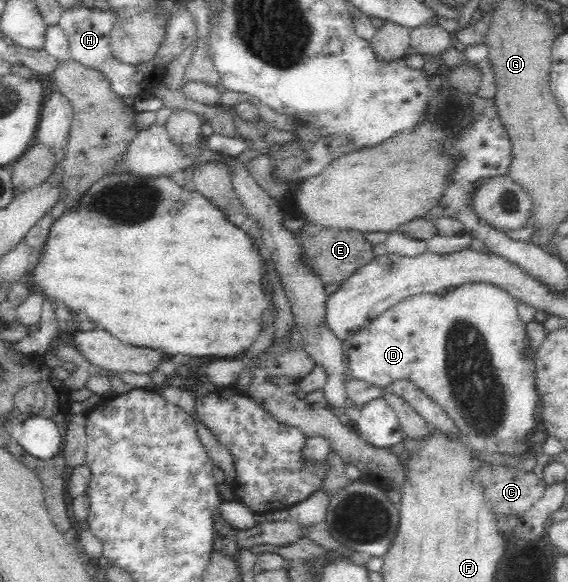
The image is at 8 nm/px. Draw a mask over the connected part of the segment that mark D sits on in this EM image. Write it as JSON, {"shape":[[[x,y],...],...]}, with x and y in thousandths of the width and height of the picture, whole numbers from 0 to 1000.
{"shape":[[[852,485],[819,486],[808,490],[794,502],[785,500],[782,509],[731,505],[699,519],[688,533],[678,533],[667,546],[655,548],[646,562],[632,567],[611,589],[614,607],[611,639],[625,653],[641,653],[665,665],[685,665],[695,655],[724,651],[731,662],[745,670],[759,687],[766,689],[798,720],[799,730],[808,737],[815,758],[843,780],[880,777],[893,784],[919,785],[921,778],[935,778],[928,768],[928,746],[933,753],[951,734],[940,727],[940,691],[944,682],[942,619],[931,610],[933,582],[926,579],[926,553],[912,545],[907,514],[879,491]]]}

